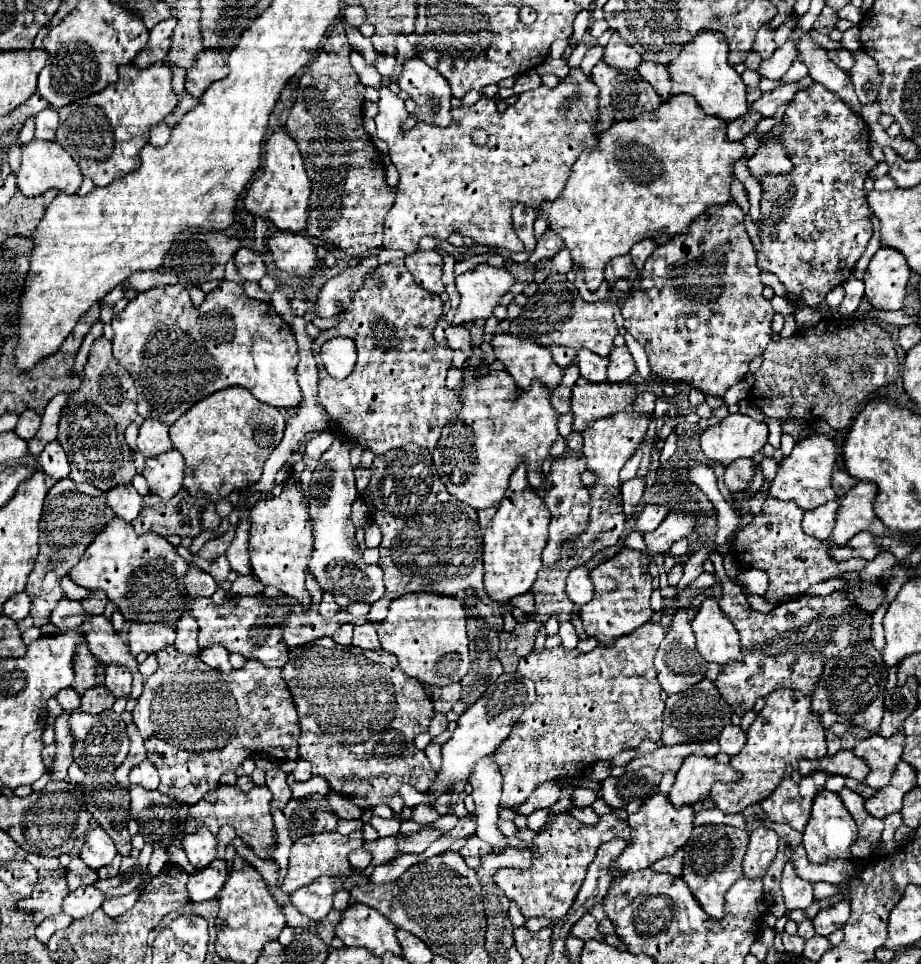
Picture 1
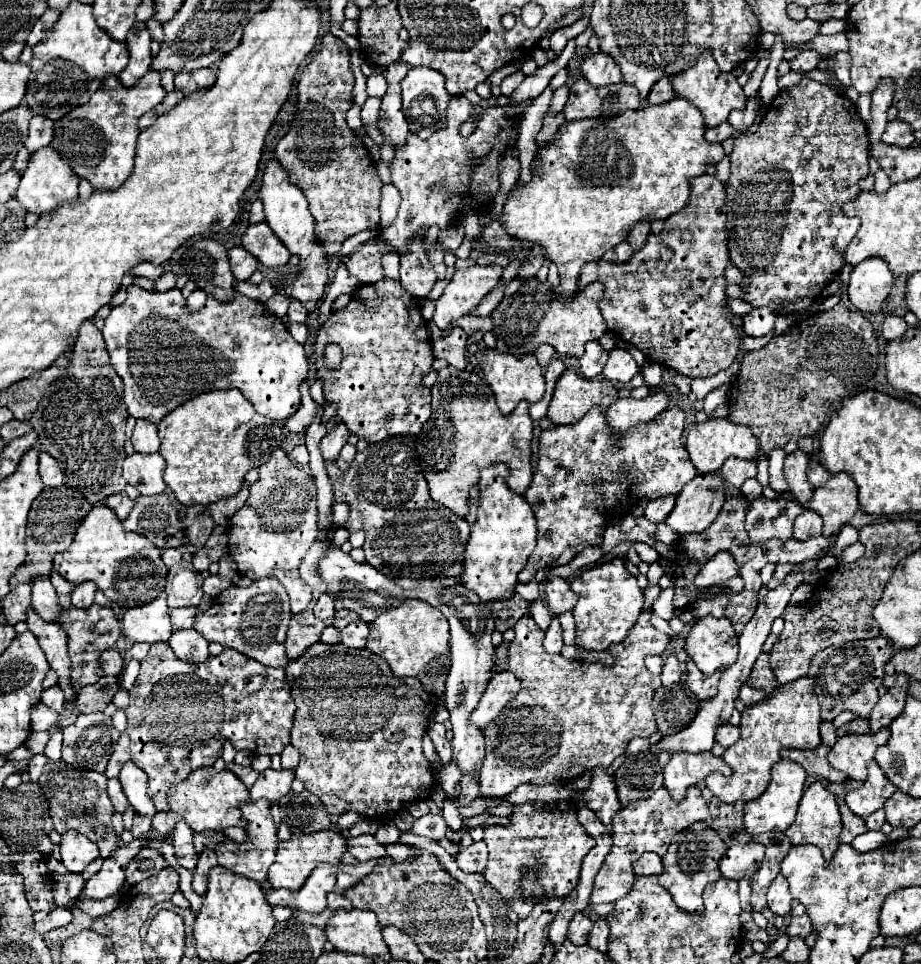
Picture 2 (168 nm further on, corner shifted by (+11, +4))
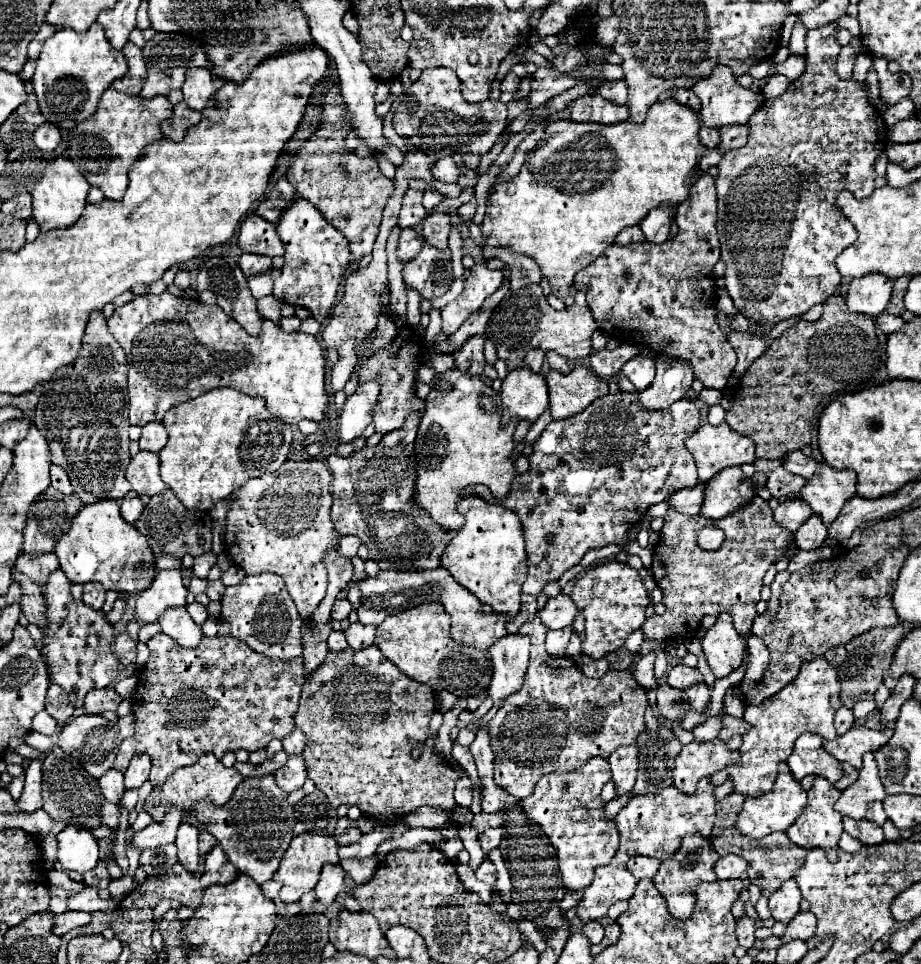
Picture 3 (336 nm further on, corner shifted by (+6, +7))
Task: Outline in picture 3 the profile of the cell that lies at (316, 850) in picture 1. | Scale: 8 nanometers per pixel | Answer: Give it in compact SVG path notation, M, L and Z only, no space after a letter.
M304 832L304 834L294 836L286 854L284 854L284 858L282 858L282 862L280 862L280 868L274 874L274 880L282 882L280 900L298 902L302 898L302 894L310 892L318 882L322 866L330 864L330 862L332 864L340 862L336 852L338 852L338 842L336 842L334 836L322 836L322 834L314 834L314 832Z

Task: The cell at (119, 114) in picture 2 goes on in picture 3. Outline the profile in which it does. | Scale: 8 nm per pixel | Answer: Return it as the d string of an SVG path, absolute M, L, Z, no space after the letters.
M110 86L104 90L96 112L68 132L68 158L80 168L92 186L98 186L104 192L106 198L118 200L124 196L130 166L140 158L146 144L162 138L160 122L170 116L172 102L166 96L128 96Z

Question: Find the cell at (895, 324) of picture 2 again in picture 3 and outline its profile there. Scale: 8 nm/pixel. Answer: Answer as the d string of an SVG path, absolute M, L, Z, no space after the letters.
M882 312L878 318L878 328L884 332L884 334L894 334L898 332L902 326L904 326L904 320L902 316L894 316L894 314L888 314L888 312Z

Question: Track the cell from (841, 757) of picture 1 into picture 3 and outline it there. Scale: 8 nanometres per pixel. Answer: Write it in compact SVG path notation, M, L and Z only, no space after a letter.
M808 732L796 740L794 750L788 758L788 766L796 780L802 780L808 774L816 774L828 778L830 782L836 782L844 776L840 762L828 756L828 752L824 750L822 738Z

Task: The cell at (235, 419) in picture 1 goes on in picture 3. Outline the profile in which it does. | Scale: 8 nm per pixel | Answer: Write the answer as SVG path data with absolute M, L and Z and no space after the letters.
M232 388L208 390L194 400L170 408L162 424L170 434L170 440L158 454L162 462L160 476L164 484L170 490L174 490L174 494L186 508L200 508L200 510L210 510L216 502L228 498L236 488L246 484L250 478L278 470L288 458L292 442L292 428L284 424L280 418L274 418L268 412L264 400L252 398Z

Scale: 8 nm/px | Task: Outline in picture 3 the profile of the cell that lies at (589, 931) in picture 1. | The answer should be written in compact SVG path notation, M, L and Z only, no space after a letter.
M584 922L582 928L580 928L580 932L584 936L588 936L592 944L598 944L602 940L602 936L604 936L604 928L598 922Z

